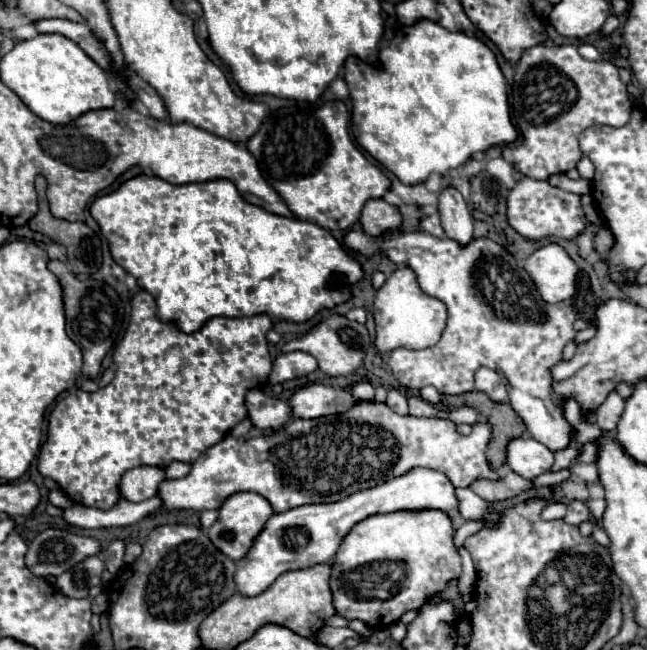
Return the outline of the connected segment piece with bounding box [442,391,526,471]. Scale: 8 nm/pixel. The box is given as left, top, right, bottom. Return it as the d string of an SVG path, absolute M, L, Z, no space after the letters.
M472 391L472 393L462 393L462 395L444 395L442 405L448 409L456 409L462 405L472 407L490 421L490 425L494 427L494 437L488 445L486 459L490 467L494 467L494 471L498 471L504 465L506 447L510 439L522 437L522 433L526 431L522 419L516 415L516 411L508 403L494 403L484 393Z

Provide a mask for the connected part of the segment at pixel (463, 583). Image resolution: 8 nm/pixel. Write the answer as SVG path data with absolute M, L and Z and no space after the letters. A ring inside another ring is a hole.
M461 547L459 550L462 558L462 574L458 578L458 588L462 595L470 594L476 587L475 567L468 550Z

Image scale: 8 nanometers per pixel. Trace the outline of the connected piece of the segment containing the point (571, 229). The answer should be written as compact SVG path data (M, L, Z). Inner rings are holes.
M524 177L516 183L516 187L508 195L508 223L518 231L524 239L540 241L544 237L560 237L560 239L576 239L586 229L586 215L582 211L580 197L574 193L566 193L558 187L552 187L548 181L536 181Z

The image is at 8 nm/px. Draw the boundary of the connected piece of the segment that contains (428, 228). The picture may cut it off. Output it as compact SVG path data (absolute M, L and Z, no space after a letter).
M430 215L430 217L422 219L420 227L422 227L422 231L426 231L426 233L438 237L438 239L444 239L444 237L446 237L446 235L444 235L444 229L442 229L442 225L440 225L440 217L438 217L438 215Z

